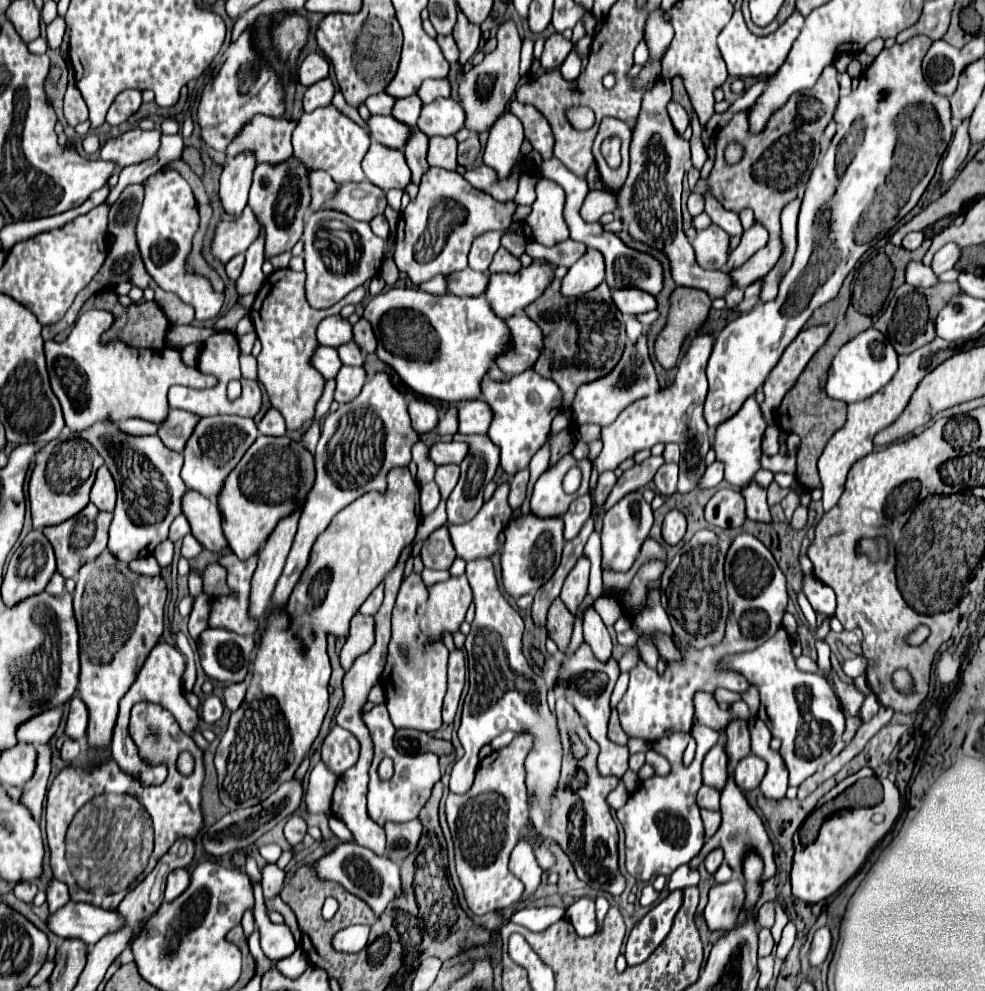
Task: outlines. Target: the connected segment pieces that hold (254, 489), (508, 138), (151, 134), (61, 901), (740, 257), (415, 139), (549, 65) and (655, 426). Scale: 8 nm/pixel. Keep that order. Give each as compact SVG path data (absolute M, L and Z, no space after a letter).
M287 435L259 439L245 451L241 463L227 475L221 495L217 495L217 507L223 517L223 535L231 551L239 559L249 559L257 553L265 539L271 535L279 519L303 507L315 481L313 455L303 445L295 443Z
M511 111L503 113L501 119L491 127L489 141L483 151L483 163L491 167L499 179L507 179L515 167L523 161L521 157L523 127Z
M129 129L127 133L111 139L101 149L101 159L115 163L119 169L127 165L135 165L141 161L151 159L159 149L161 131L143 131L143 129Z
M55 879L49 881L45 893L47 893L47 905L49 905L49 911L57 911L59 907L63 907L63 905L69 901L67 885L61 883L61 881L55 881Z
M755 221L749 229L743 231L737 249L727 259L727 269L735 269L735 267L743 265L751 255L755 255L759 249L763 249L767 245L767 241L769 241L769 233L765 231L765 227L761 223Z
M413 127L413 137L407 139L403 153L405 153L405 161L411 169L411 181L415 185L419 185L421 175L429 169L429 165L427 165L427 135L419 127Z
M561 33L551 35L545 41L545 49L543 49L543 55L541 55L541 67L547 69L547 71L559 69L561 63L565 61L565 57L569 55L569 51L571 51L571 41L567 41Z
M701 333L691 339L691 345L683 359L677 365L675 381L667 387L661 387L655 395L647 395L645 399L637 399L621 411L617 421L601 429L603 451L595 459L595 467L599 473L607 469L617 469L617 465L641 449L651 449L655 443L677 443L681 447L681 461L679 461L679 483L677 491L687 493L695 489L705 473L705 455L709 451L709 431L703 419L703 403L707 395L707 377L705 365L711 355L715 337L711 333Z

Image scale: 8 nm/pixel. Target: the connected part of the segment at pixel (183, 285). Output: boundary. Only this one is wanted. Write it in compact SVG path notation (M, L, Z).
M163 169L145 179L143 189L145 199L135 227L135 235L147 273L155 279L155 283L161 289L171 291L179 295L185 303L193 305L197 321L209 321L217 317L217 313L223 307L223 293L215 293L207 279L189 275L185 271L185 257L191 251L191 239L199 227L197 201L189 183L175 169Z

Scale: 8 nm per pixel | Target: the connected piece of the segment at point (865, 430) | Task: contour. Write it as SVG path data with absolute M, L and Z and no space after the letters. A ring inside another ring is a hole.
M937 337L933 343L927 343L925 347L917 349L909 355L899 355L897 373L881 391L877 391L877 395L871 395L869 399L847 405L845 425L833 433L833 437L827 441L827 445L819 457L819 475L821 475L821 483L823 483L823 499L821 501L823 501L825 511L829 511L839 501L839 497L843 493L845 479L847 479L847 471L851 469L851 465L873 451L873 435L877 431L889 427L901 415L901 411L909 403L909 397L913 395L913 391L921 383L921 379L931 369L935 369L939 363L943 363L951 355L955 355L957 351L961 351L959 343L949 343L949 341L943 341Z

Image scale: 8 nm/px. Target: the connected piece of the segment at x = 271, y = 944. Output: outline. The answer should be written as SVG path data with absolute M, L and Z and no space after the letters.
M253 889L255 891L255 909L253 909L253 915L255 915L255 923L261 931L261 947L263 947L263 953L273 959L273 961L281 961L285 957L289 957L295 949L297 949L297 943L293 939L293 933L291 929L283 923L283 925L273 925L267 917L267 909L263 905L263 893L261 889Z

